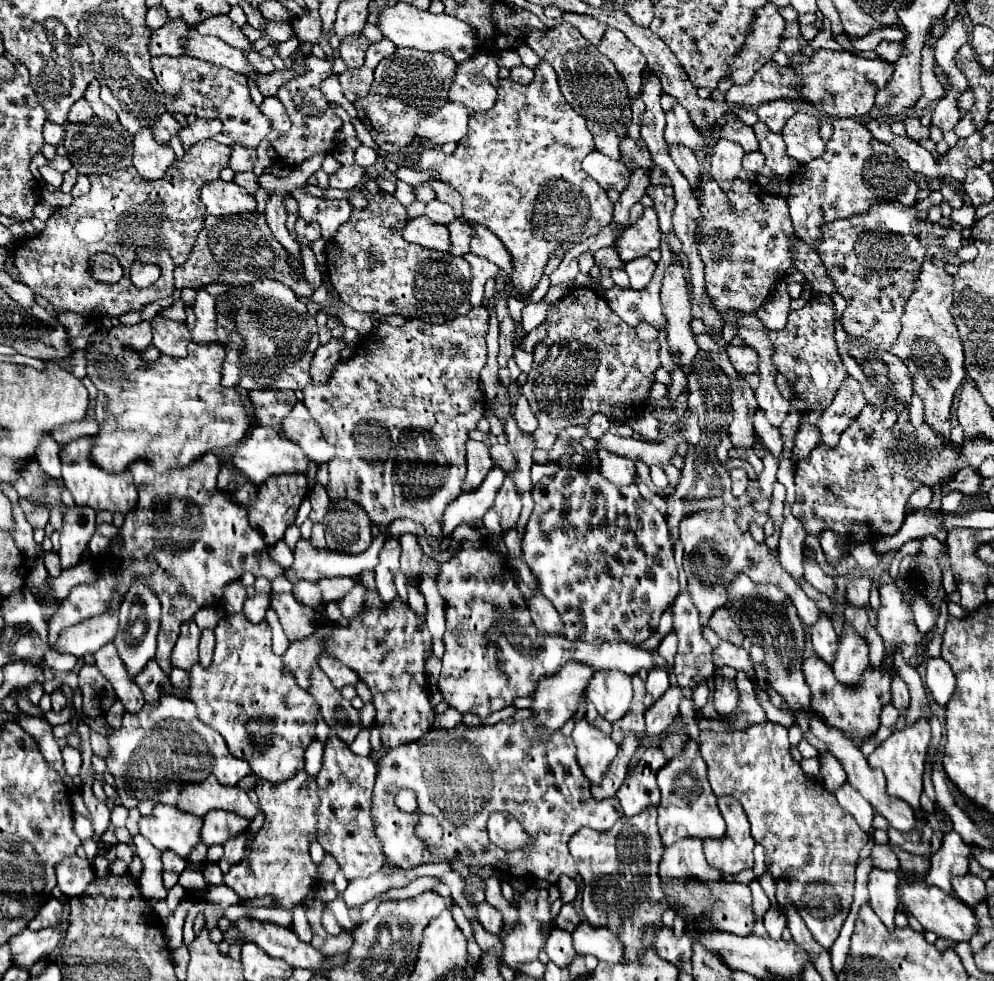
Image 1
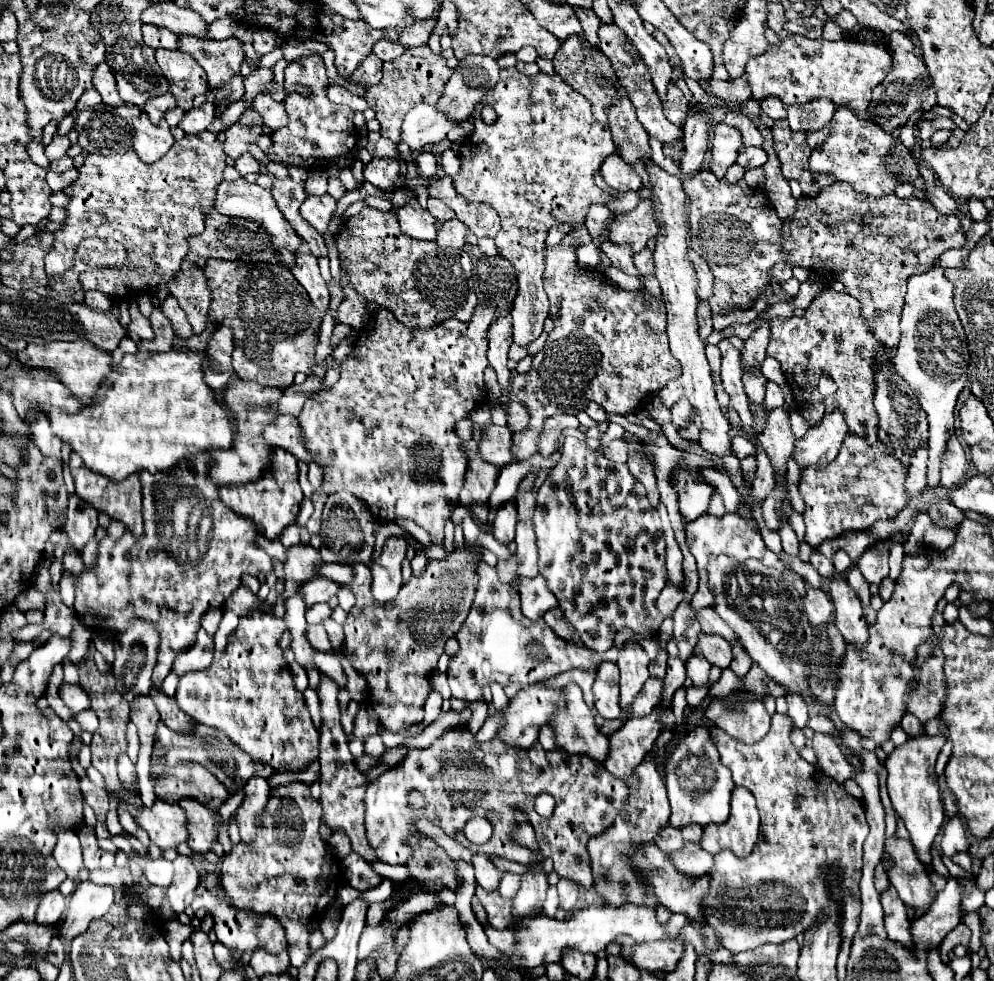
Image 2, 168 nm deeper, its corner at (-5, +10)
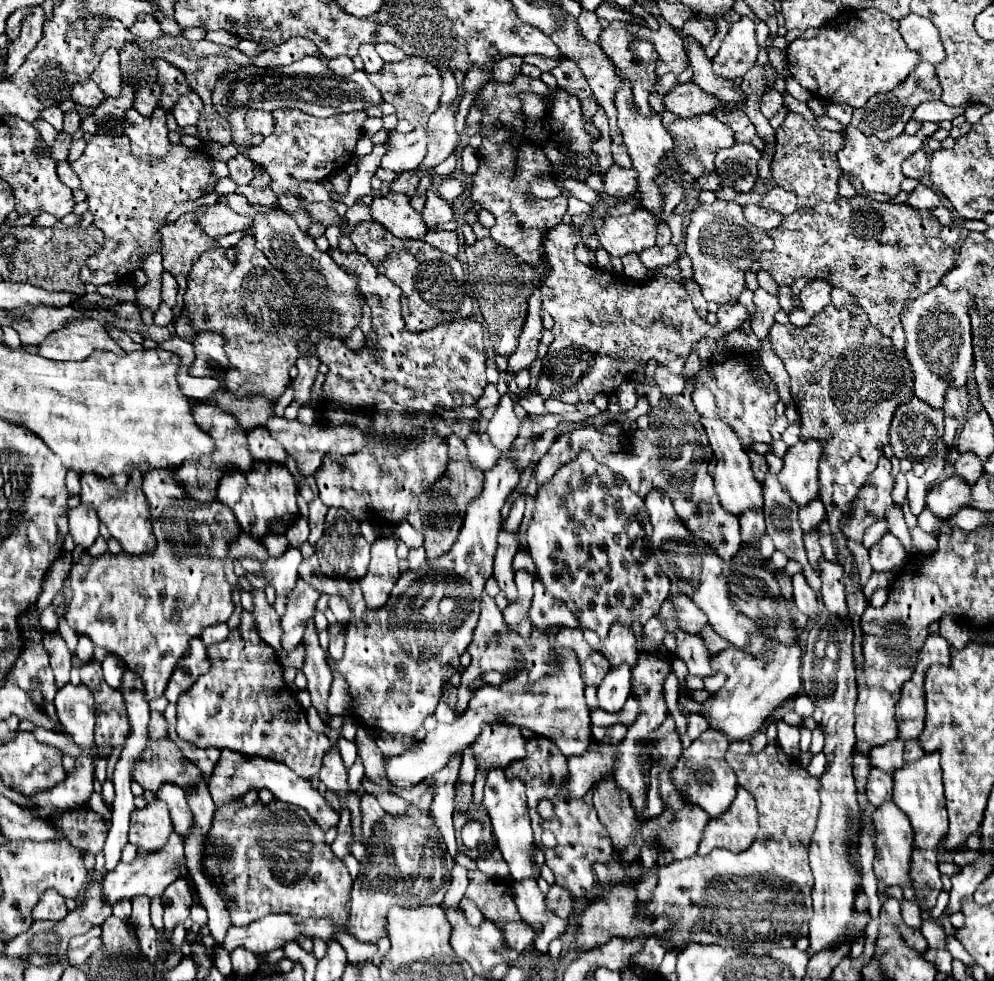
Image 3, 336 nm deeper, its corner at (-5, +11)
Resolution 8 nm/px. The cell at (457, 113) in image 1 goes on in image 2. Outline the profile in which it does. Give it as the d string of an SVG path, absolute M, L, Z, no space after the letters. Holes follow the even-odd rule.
M419 104L407 112L403 122L403 142L413 150L421 152L427 144L435 144L447 136L449 130L461 122L447 118L441 110L431 104Z

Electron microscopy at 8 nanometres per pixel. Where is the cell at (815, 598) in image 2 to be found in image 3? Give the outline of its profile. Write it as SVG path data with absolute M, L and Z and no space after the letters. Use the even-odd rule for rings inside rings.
M801 573L793 575L793 601L799 607L799 611L803 611L803 613L813 613L819 607L819 599L809 589L809 585Z

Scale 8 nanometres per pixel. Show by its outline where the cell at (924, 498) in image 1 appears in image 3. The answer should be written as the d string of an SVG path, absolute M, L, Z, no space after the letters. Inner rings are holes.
M937 285L929 293L911 301L903 311L901 323L907 337L905 353L915 371L915 395L931 407L943 407L947 385L967 383L967 373L975 361L969 309L975 309L975 301L967 291L949 291L943 285Z

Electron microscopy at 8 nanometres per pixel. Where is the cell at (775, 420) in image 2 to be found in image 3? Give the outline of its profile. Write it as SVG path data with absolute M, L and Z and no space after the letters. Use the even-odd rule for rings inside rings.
M767 473L767 479L763 483L763 491L765 491L765 507L763 507L763 513L765 513L765 521L767 521L767 533L769 537L773 539L773 545L775 549L779 549L781 553L785 553L789 559L797 561L803 569L803 575L809 583L809 587L815 591L815 595L819 597L821 595L821 581L819 581L819 573L813 571L813 567L809 565L807 561L807 555L805 555L805 547L803 547L803 531L801 531L801 525L799 525L799 519L797 519L797 507L791 505L787 493L783 493L783 487L779 485L777 481L777 475L773 473Z

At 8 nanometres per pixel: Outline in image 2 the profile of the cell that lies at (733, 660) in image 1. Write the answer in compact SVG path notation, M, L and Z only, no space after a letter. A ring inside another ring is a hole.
M701 634L695 652L701 652L717 668L727 668L733 658L731 642L719 634Z

